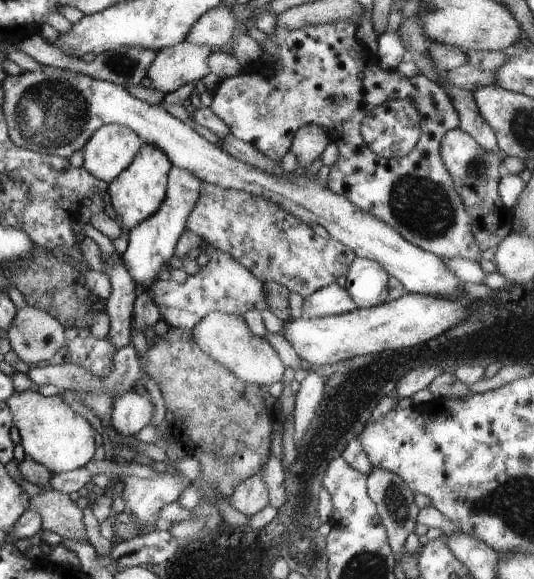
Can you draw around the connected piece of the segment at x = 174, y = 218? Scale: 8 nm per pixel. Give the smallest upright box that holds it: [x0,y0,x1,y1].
[121,166,202,293]

